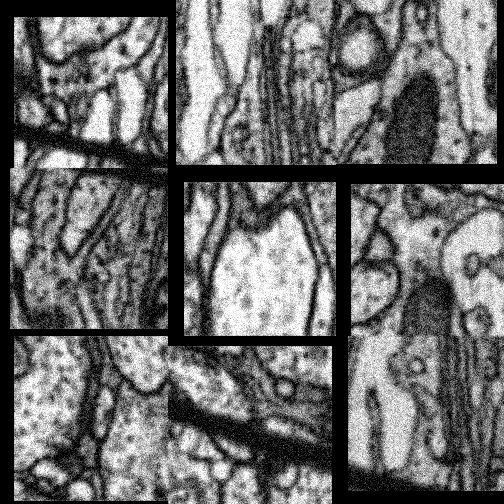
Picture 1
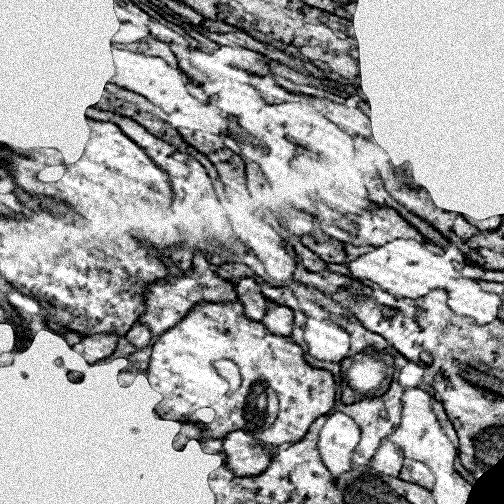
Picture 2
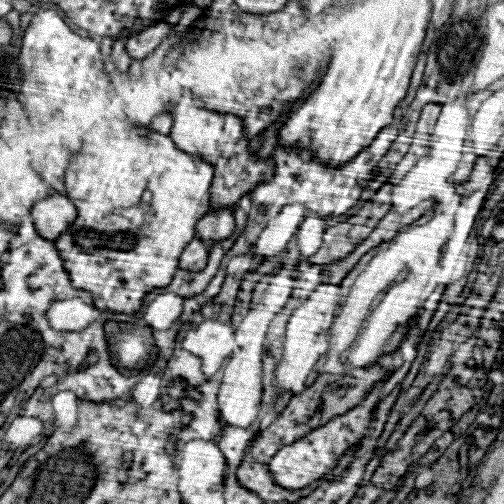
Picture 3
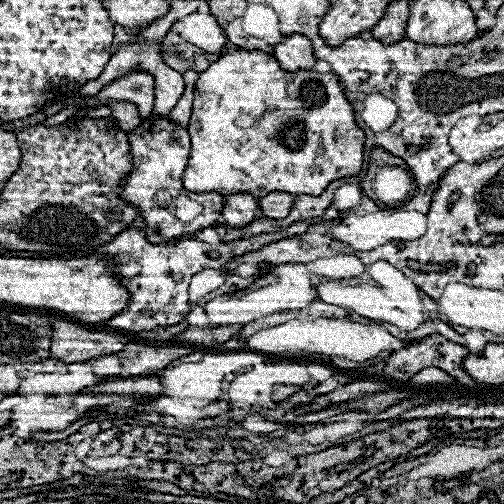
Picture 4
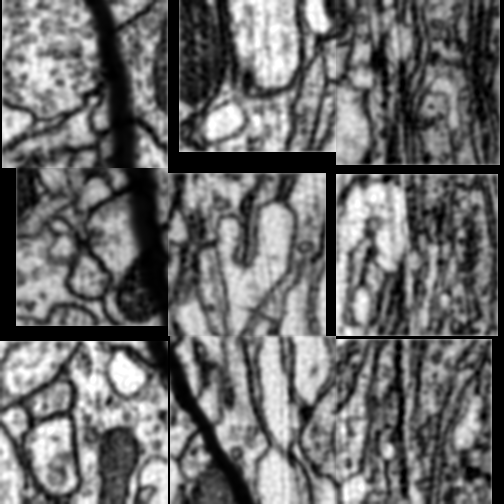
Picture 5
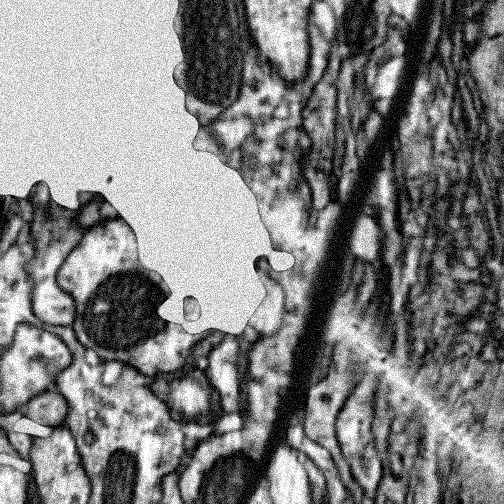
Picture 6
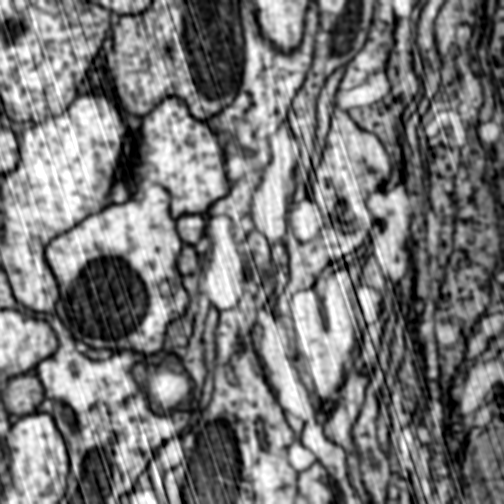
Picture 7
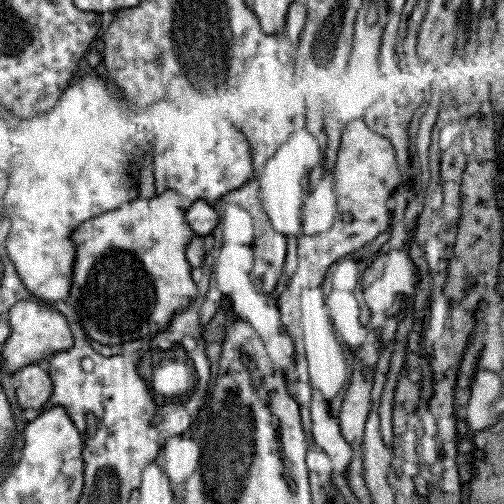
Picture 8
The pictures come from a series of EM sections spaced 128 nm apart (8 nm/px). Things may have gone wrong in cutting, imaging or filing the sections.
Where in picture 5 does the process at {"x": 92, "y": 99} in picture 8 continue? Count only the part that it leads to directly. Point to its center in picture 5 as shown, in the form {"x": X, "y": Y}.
{"x": 88, "y": 280}

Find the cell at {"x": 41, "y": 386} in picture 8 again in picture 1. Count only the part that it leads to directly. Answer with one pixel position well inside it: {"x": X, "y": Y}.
{"x": 379, "y": 248}

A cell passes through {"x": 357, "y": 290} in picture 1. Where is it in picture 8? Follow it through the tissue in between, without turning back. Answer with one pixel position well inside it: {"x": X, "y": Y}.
{"x": 52, "y": 471}

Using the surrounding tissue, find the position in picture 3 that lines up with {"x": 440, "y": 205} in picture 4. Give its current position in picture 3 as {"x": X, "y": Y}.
{"x": 127, "y": 397}

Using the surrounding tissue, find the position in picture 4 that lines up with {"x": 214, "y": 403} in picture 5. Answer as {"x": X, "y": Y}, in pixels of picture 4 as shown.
{"x": 394, "y": 233}

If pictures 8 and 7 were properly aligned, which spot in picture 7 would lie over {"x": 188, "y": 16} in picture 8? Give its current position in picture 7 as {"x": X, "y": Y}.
{"x": 200, "y": 14}

